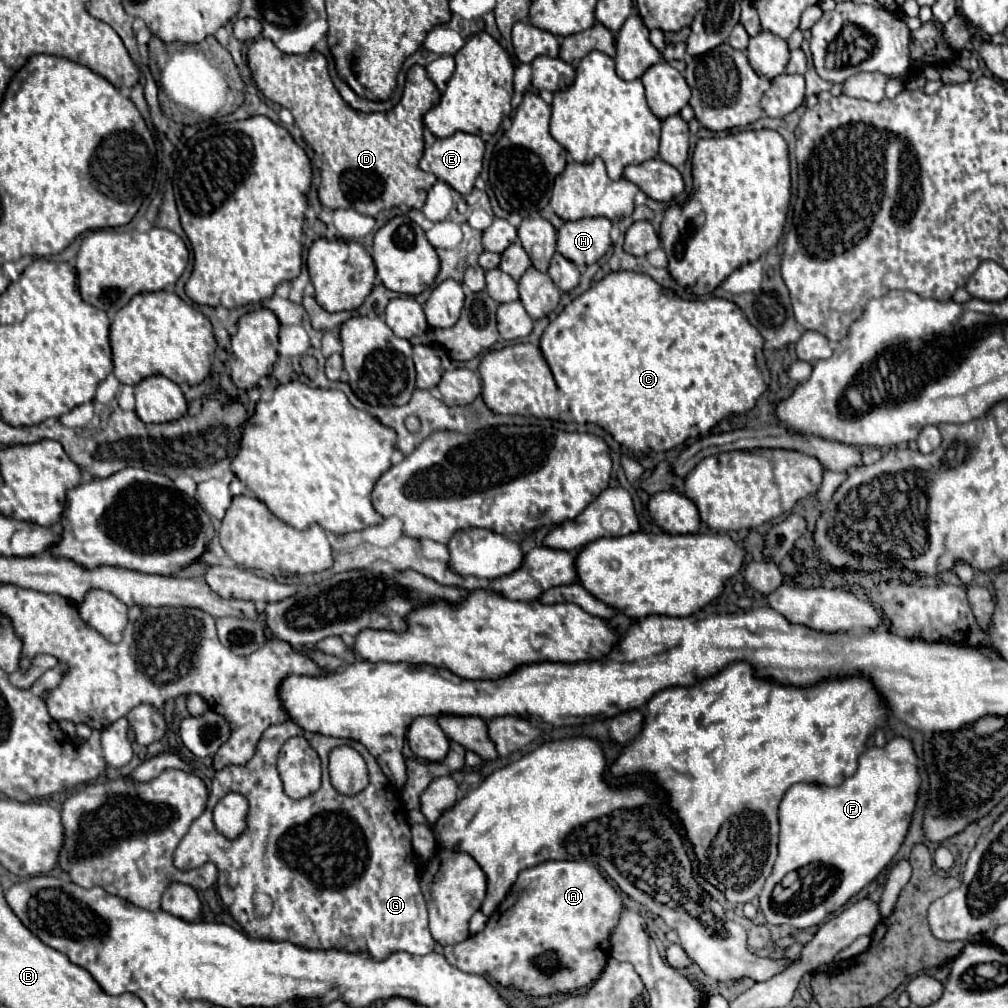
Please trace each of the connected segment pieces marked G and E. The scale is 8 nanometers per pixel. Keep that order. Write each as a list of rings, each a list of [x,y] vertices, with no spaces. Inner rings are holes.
[[[285,721],[285,723],[279,723],[279,725],[273,725],[269,727],[259,743],[257,743],[257,749],[255,749],[255,755],[251,757],[251,761],[247,761],[245,765],[229,765],[221,771],[215,773],[213,777],[213,785],[211,785],[211,793],[209,793],[209,801],[207,801],[207,809],[205,813],[193,821],[189,833],[185,835],[185,839],[179,843],[177,851],[175,851],[175,865],[179,869],[192,869],[200,867],[207,862],[215,863],[217,869],[219,869],[219,881],[217,881],[217,889],[219,889],[219,895],[223,899],[223,903],[227,905],[227,909],[231,911],[233,919],[243,927],[243,931],[249,935],[249,937],[255,937],[255,939],[267,939],[267,941],[289,941],[293,945],[301,945],[301,947],[309,947],[309,949],[341,949],[341,951],[347,951],[347,953],[367,953],[373,961],[383,961],[387,959],[389,955],[393,953],[411,953],[411,955],[427,955],[433,951],[435,947],[435,939],[431,937],[431,931],[429,931],[429,919],[427,919],[427,905],[425,905],[425,899],[423,899],[423,893],[419,889],[419,879],[417,879],[417,863],[415,863],[415,851],[411,847],[411,833],[409,833],[409,823],[407,823],[407,815],[403,813],[403,805],[401,805],[401,799],[397,797],[397,793],[393,793],[393,787],[389,783],[389,779],[385,777],[385,773],[381,771],[381,767],[377,765],[377,761],[373,759],[373,755],[357,741],[353,739],[333,739],[333,737],[323,737],[323,735],[317,735],[317,733],[307,733],[303,731],[299,725],[295,725],[293,721]],[[295,735],[301,735],[309,741],[309,745],[319,753],[321,757],[321,763],[323,763],[323,783],[319,787],[319,791],[315,791],[313,795],[309,797],[303,797],[303,799],[291,799],[285,795],[283,791],[283,783],[279,779],[279,773],[275,769],[275,761],[277,761],[277,753],[281,749],[281,745],[289,739],[289,737],[295,737]],[[339,745],[349,745],[353,747],[355,751],[361,753],[361,757],[365,759],[367,763],[367,771],[369,771],[369,785],[357,793],[357,795],[341,795],[329,781],[329,771],[327,771],[327,757],[329,757],[329,751],[339,747]],[[227,793],[239,793],[243,795],[247,801],[249,801],[249,811],[247,811],[247,827],[245,831],[237,837],[237,839],[227,839],[225,835],[221,835],[213,823],[213,807],[217,805],[219,799],[223,799]]]
[[[459,131],[459,133],[451,135],[451,137],[437,139],[431,147],[427,147],[423,159],[419,161],[419,167],[421,167],[421,169],[427,169],[429,173],[433,173],[437,179],[445,181],[445,183],[451,185],[455,191],[459,191],[461,195],[467,195],[467,193],[471,193],[477,175],[481,173],[483,151],[485,151],[485,143],[481,141],[481,137]]]

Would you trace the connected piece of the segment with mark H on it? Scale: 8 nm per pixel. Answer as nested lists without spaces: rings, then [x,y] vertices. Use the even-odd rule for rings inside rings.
[[[605,217],[567,221],[557,231],[557,251],[575,265],[591,265],[607,253],[609,229],[611,221]]]

